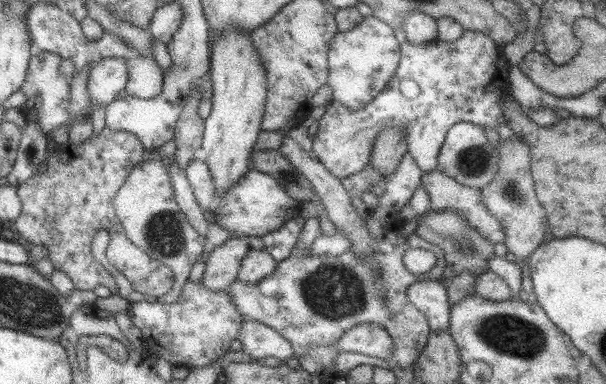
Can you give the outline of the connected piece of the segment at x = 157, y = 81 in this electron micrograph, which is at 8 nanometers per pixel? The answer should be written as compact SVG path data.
M138 54L126 58L128 70L124 90L135 98L153 98L161 92L163 86L163 70L152 58Z

